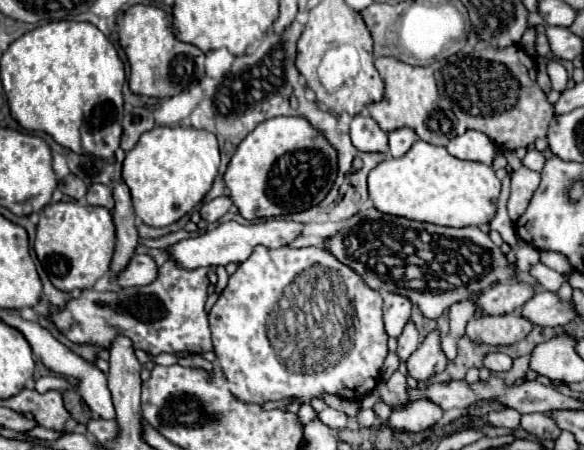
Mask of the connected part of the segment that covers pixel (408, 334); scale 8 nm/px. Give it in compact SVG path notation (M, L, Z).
M407 321L403 333L399 335L399 347L397 347L399 357L403 361L407 361L409 355L419 347L419 341L421 341L421 337L419 337L419 331L415 329L415 323L413 321Z

